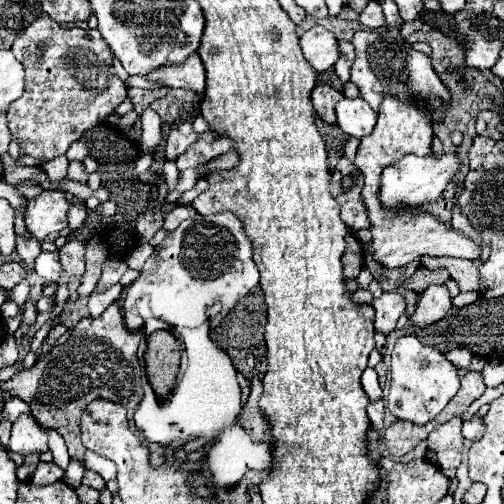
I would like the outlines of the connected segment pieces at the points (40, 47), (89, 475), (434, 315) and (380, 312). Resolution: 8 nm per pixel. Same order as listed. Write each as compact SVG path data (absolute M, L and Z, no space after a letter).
M40 12L24 34L14 40L12 52L26 68L26 88L22 98L14 100L8 108L8 126L12 136L18 140L20 150L28 156L44 160L62 156L72 142L76 142L86 130L100 124L120 102L126 100L126 84L116 76L112 66L114 54L98 30L62 28L46 12Z
M84 470L82 484L90 486L90 488L96 488L96 490L104 490L106 488L106 480L98 472L94 472L94 470Z
M432 284L420 294L420 300L416 304L416 312L412 314L414 326L428 326L438 322L446 316L446 312L452 308L452 296L444 284Z
M382 292L380 298L372 300L372 306L376 310L374 328L382 334L390 334L392 330L396 330L398 318L404 314L404 298L396 292Z

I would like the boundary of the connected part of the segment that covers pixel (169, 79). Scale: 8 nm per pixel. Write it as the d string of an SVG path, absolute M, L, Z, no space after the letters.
M194 52L182 64L166 64L166 68L156 68L144 76L148 82L164 84L168 88L186 88L192 92L202 92L206 86L206 72L200 56Z

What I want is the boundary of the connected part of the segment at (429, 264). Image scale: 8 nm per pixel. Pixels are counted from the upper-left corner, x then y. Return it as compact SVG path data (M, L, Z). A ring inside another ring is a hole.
M422 256L420 258L422 266L428 270L436 270L436 268L446 268L450 272L450 276L458 282L460 292L468 292L468 290L478 290L480 282L478 282L478 268L480 268L480 260L460 260L460 258L450 258L450 256Z

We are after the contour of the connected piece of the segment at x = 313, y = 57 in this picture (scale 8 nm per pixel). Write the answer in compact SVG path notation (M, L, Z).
M314 26L306 30L300 38L304 58L316 72L324 72L338 60L338 40L324 26Z

